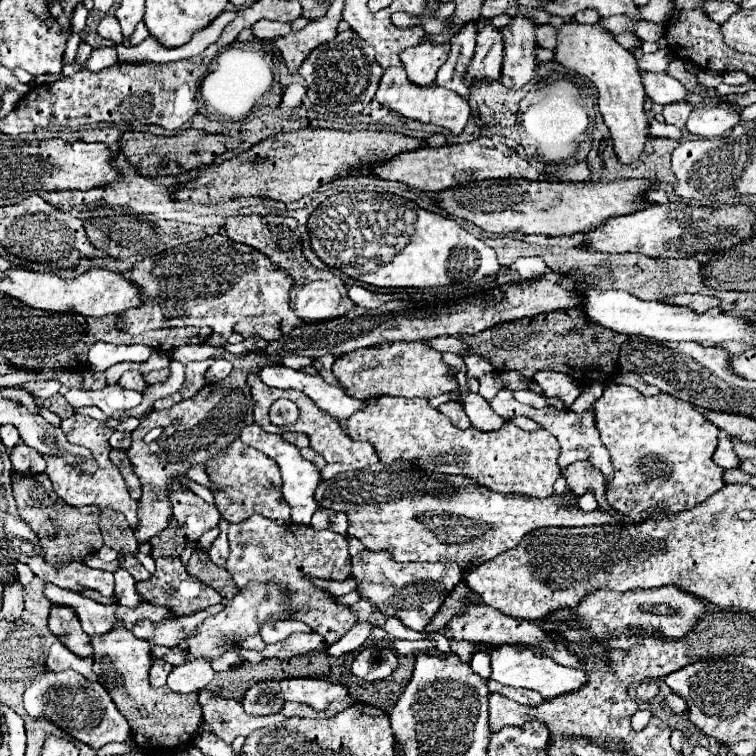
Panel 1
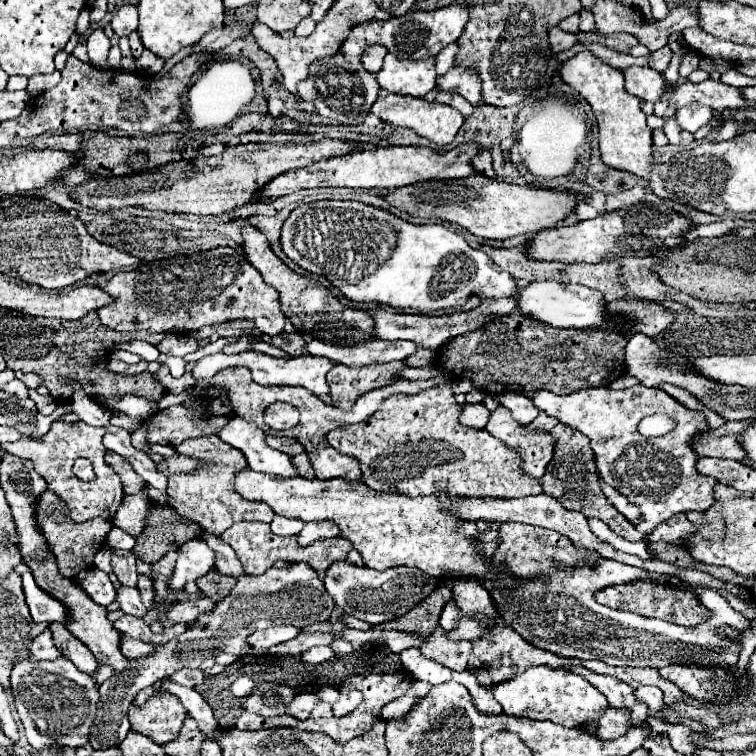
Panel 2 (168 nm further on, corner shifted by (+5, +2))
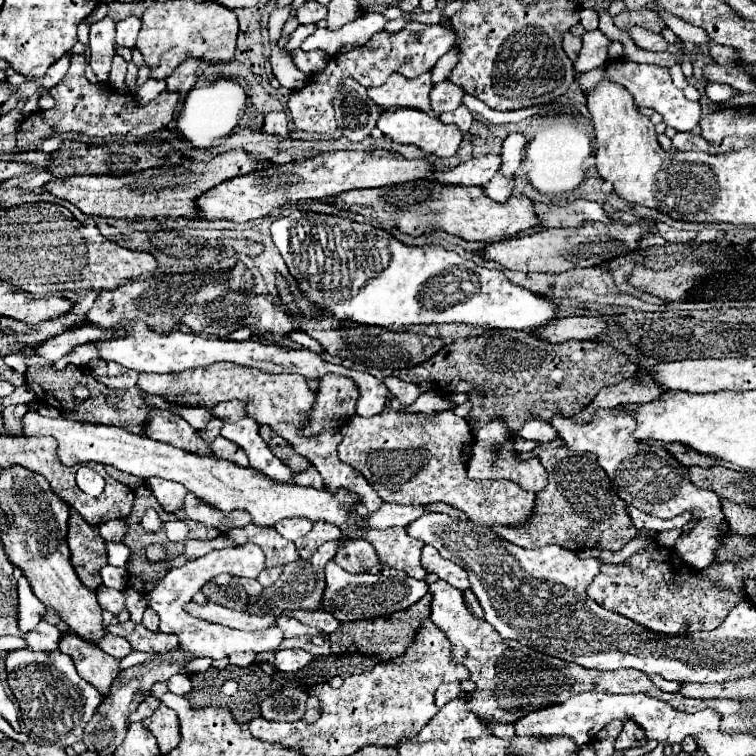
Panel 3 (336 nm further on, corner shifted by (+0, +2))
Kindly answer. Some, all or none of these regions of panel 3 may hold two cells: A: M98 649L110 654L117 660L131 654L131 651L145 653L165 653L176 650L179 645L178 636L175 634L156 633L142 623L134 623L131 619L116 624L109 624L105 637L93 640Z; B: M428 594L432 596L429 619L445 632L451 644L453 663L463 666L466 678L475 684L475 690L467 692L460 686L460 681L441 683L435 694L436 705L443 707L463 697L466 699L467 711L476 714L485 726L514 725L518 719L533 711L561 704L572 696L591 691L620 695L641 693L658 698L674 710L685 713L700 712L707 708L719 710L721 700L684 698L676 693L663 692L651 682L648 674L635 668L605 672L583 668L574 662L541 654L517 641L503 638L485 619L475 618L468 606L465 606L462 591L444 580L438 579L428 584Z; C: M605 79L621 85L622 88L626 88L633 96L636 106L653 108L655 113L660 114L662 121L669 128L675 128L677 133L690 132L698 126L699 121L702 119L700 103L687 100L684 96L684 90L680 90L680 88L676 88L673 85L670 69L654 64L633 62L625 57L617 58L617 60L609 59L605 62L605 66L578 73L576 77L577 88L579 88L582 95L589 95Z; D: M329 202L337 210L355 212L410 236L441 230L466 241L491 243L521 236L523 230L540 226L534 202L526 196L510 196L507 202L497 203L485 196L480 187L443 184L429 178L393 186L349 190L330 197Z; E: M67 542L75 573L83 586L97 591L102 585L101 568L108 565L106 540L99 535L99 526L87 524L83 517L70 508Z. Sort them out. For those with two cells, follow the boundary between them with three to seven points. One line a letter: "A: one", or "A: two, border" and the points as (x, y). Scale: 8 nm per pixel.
A: two, border (106, 633), (110, 632), (121, 635), (130, 644), (132, 650)
B: one
C: one
D: one
E: one

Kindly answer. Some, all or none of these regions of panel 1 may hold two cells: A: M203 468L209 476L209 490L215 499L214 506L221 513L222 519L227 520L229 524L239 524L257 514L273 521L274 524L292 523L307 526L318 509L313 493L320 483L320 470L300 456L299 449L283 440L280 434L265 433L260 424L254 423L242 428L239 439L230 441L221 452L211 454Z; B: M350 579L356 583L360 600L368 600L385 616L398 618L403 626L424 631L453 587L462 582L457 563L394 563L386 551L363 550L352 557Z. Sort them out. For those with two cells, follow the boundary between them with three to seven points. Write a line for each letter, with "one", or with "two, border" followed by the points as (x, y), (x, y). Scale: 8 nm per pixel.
A: two, border (239, 439), (267, 455), (276, 464), (281, 478), (282, 499), (289, 507), (290, 522)
B: one

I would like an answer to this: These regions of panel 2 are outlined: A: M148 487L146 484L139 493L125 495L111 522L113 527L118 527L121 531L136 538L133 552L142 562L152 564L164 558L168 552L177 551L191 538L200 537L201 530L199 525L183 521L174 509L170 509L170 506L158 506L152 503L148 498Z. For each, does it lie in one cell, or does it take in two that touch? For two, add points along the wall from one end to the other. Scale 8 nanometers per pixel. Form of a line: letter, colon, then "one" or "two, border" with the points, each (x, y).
A: two, border (153, 503), (148, 508), (144, 527), (136, 538)

